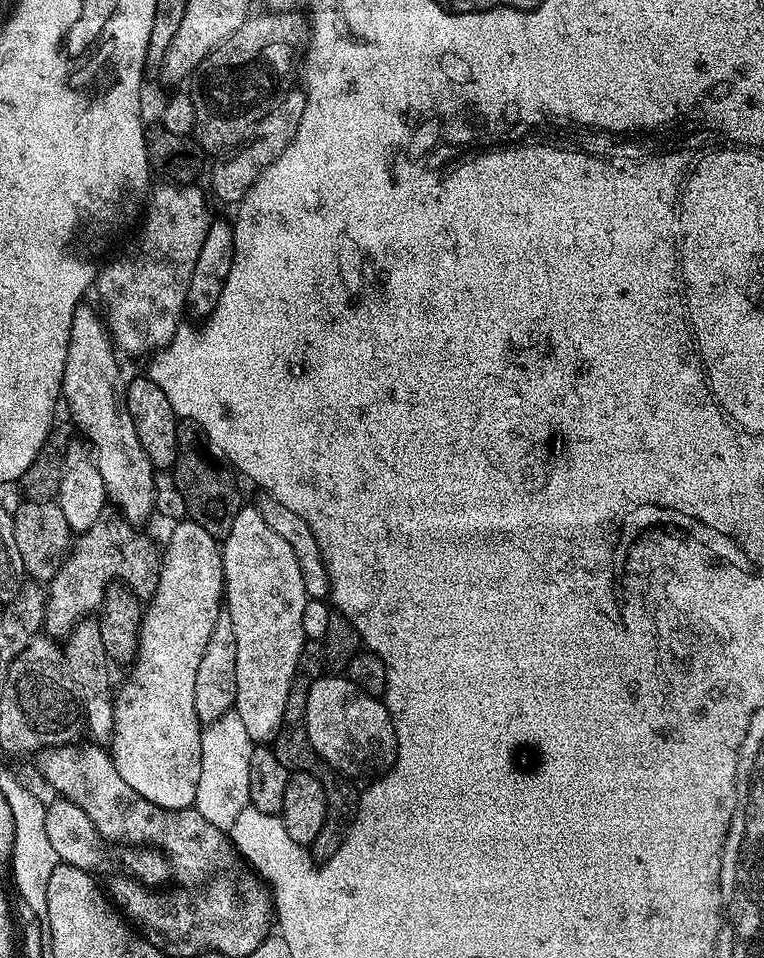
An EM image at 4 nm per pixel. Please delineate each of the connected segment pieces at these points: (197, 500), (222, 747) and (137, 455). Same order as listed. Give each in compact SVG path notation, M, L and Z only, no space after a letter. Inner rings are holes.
M180 420L176 429L178 450L176 463L172 465L170 471L179 492L182 493L182 499L186 501L187 519L202 526L202 530L206 530L206 534L213 536L217 542L222 542L234 527L234 518L238 518L242 507L239 484L241 481L224 457L213 448L198 422Z
M230 711L202 731L202 758L195 808L202 818L219 829L229 831L242 810L249 807L249 766L255 743L246 731L242 718Z
M81 302L74 310L74 318L70 322L70 346L66 350L66 366L64 377L60 383L63 403L68 403L68 412L72 424L82 430L83 439L87 440L95 456L96 465L102 474L102 482L108 491L109 501L117 504L119 511L129 523L140 526L148 515L153 515L154 502L154 469L150 458L146 458L146 450L142 450L142 442L138 442L138 430L134 430L134 422L130 418L128 398L126 395L125 377L120 377L120 364L116 361L117 349L108 334L108 325L104 323L101 313Z

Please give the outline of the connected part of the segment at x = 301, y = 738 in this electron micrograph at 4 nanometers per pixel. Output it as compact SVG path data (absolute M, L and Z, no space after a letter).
M305 643L303 650L300 651L296 671L296 677L294 677L290 686L290 694L286 698L284 721L280 723L280 729L277 730L270 747L272 753L278 758L278 762L282 762L282 766L286 766L289 770L305 772L314 778L318 778L318 782L326 794L328 819L324 821L322 830L318 830L318 838L314 838L314 842L310 845L310 855L313 861L326 862L334 854L338 854L338 850L342 846L346 835L345 822L351 821L352 817L356 815L358 792L357 789L352 789L352 784L348 781L351 779L347 775L337 772L335 768L331 768L317 754L314 746L310 746L310 738L306 734L304 719L306 718L306 698L308 697L308 691L310 690L312 681L325 671L324 650L319 643Z

